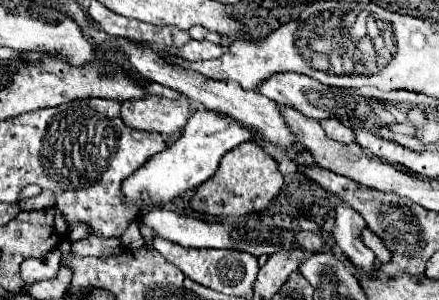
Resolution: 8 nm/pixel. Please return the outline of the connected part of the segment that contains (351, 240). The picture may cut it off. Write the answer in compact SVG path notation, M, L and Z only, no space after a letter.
M348 204L336 206L336 224L332 228L334 244L344 252L344 256L356 268L360 268L366 276L372 278L376 276L376 266L370 264L370 260L374 260L374 254L360 240L360 232L364 228L366 228L366 222L354 208L350 208Z

